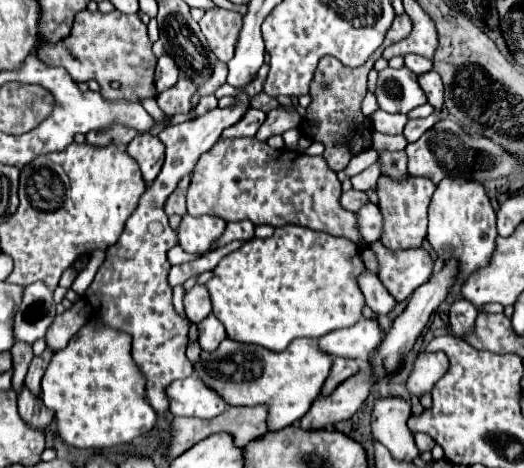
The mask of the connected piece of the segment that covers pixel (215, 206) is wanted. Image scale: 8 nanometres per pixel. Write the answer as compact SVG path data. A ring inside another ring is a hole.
M221 138L205 152L191 176L187 190L187 214L215 214L233 220L251 220L255 226L297 224L343 236L355 244L367 244L359 234L357 214L341 206L341 182L323 156L307 156L295 150L273 150L257 138Z

